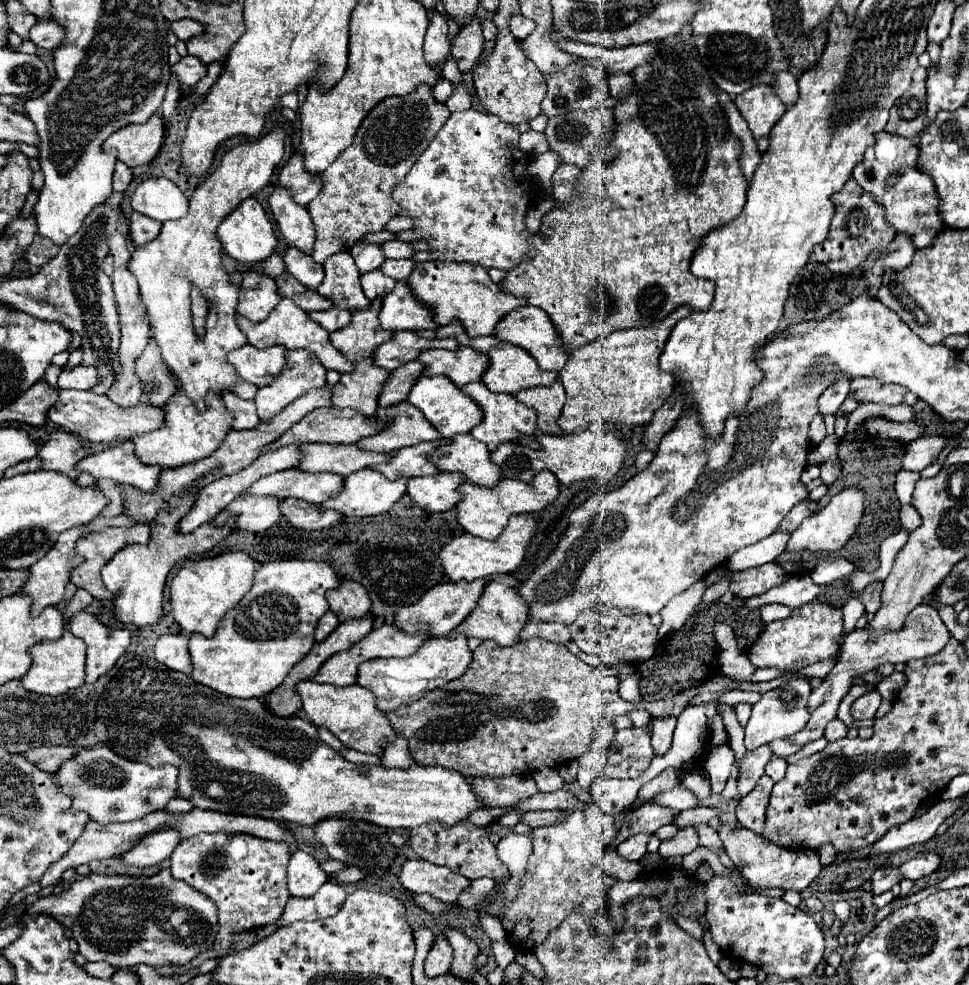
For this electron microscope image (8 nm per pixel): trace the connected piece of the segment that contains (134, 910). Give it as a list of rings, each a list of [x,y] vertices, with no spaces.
[[[162,869],[154,877],[108,877],[108,875],[88,875],[70,885],[70,889],[48,895],[44,899],[38,899],[30,907],[26,907],[28,917],[36,915],[50,915],[64,927],[68,927],[74,933],[74,939],[78,941],[80,955],[84,955],[88,961],[106,961],[112,967],[134,967],[134,965],[164,965],[164,963],[176,963],[186,965],[190,959],[194,959],[198,953],[212,947],[212,939],[216,937],[216,909],[214,903],[198,895],[192,887],[188,887],[184,881],[172,879],[168,869]]]

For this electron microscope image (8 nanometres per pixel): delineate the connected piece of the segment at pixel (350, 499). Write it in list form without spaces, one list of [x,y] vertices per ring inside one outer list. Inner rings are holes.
[[[360,469],[344,477],[342,491],[318,505],[320,511],[334,509],[348,517],[386,513],[406,491],[406,479],[390,481],[372,469]]]

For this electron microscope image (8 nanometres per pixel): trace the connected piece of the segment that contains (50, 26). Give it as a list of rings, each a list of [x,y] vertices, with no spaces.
[[[54,21],[36,23],[30,29],[30,41],[34,41],[42,49],[56,49],[64,41],[64,37],[66,37],[64,25],[54,23]]]

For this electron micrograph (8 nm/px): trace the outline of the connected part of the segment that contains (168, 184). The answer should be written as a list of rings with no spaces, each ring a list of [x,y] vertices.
[[[156,177],[136,187],[132,193],[132,209],[164,223],[166,219],[184,217],[188,213],[188,199],[170,179]]]

